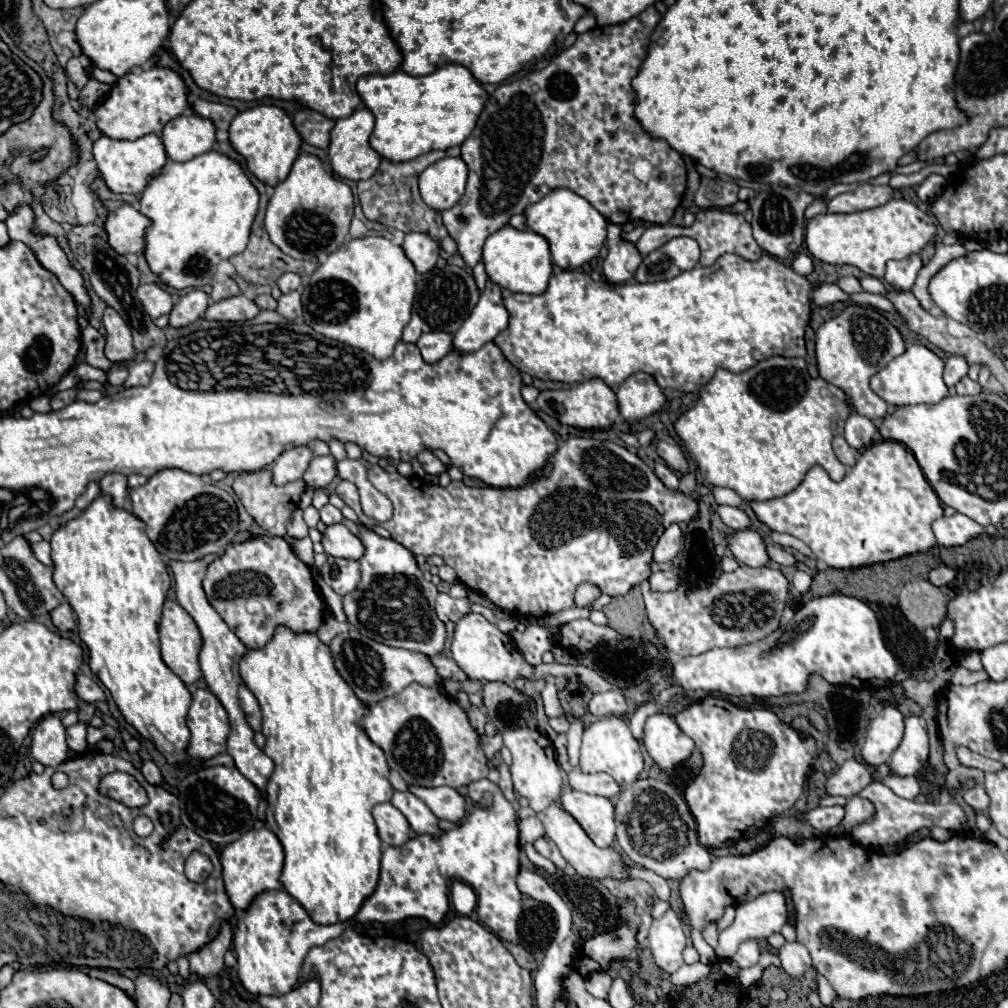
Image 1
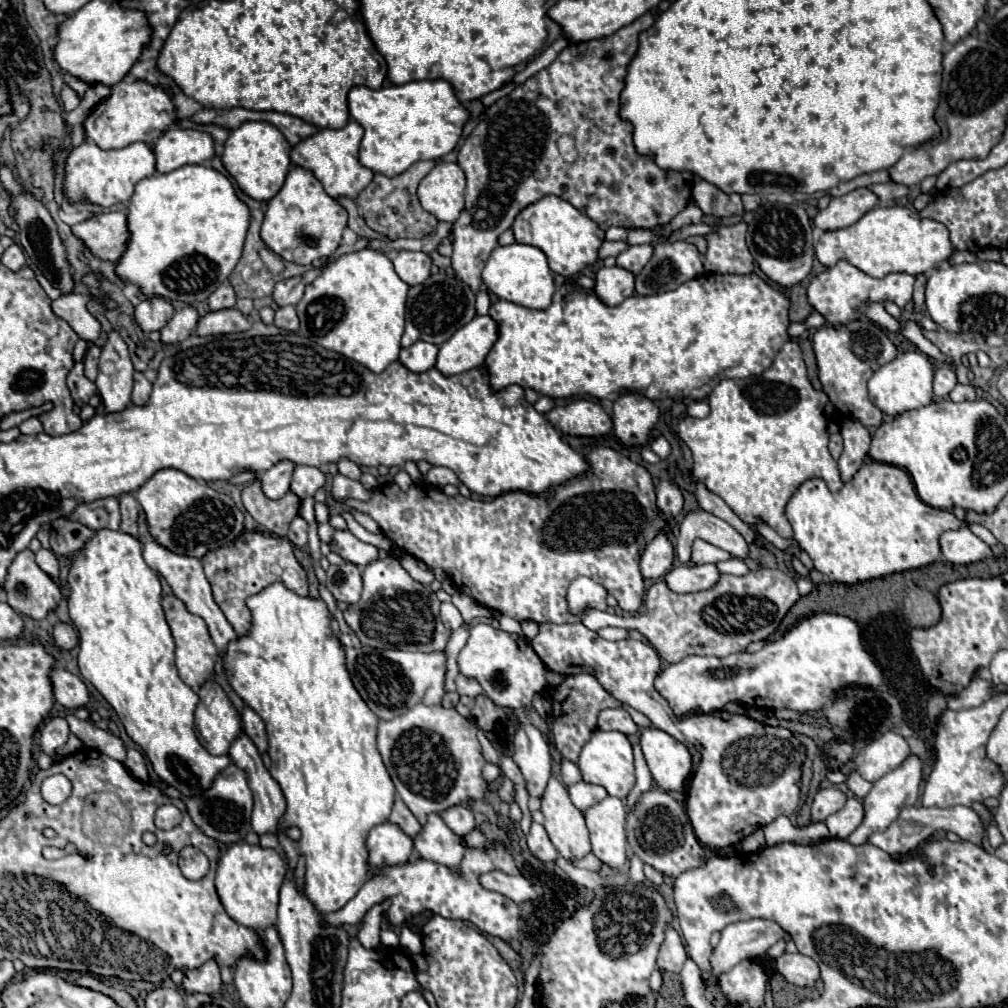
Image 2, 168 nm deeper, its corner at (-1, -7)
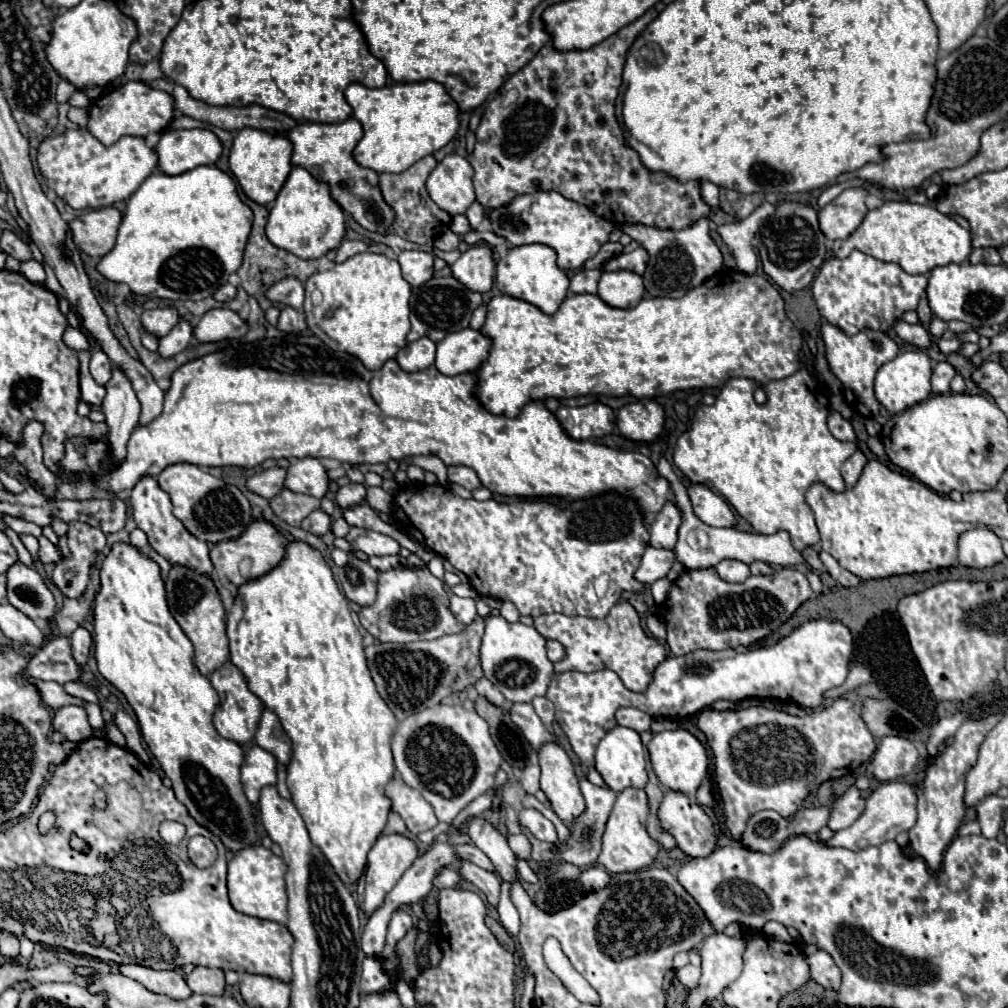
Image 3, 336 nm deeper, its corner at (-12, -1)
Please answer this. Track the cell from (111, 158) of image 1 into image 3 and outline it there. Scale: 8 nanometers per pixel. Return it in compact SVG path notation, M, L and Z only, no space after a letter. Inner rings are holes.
M77 128L43 140L37 162L49 188L55 188L57 196L71 208L81 210L103 208L127 200L143 180L155 172L157 152L145 144L145 138L125 136L111 146L103 146L87 128Z

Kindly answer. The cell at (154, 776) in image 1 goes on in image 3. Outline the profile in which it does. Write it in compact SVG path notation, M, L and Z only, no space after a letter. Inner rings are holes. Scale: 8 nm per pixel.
M117 712L115 716L115 724L119 726L119 730L125 734L127 738L127 748L145 764L149 764L149 754L145 752L143 744L141 744L141 732L139 732L139 726L135 720L131 720L125 712Z

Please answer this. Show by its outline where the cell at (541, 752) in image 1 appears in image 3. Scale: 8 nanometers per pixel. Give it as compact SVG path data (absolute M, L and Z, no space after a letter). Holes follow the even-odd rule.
M513 704L511 720L521 728L523 736L529 740L529 744L535 750L539 750L543 744L551 742L551 732L541 722L541 718L535 714L531 704Z

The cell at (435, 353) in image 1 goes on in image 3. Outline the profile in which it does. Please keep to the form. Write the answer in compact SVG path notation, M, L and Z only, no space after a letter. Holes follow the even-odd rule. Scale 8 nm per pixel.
M427 336L407 344L399 354L397 354L397 362L405 372L419 372L429 368L435 362L435 342L429 340Z

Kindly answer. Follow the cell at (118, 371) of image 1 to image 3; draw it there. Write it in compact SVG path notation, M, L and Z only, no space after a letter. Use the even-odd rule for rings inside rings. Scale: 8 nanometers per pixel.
M113 368L113 376L107 382L107 396L103 400L103 414L109 426L109 444L113 444L113 460L125 458L125 444L139 424L141 404L123 370Z

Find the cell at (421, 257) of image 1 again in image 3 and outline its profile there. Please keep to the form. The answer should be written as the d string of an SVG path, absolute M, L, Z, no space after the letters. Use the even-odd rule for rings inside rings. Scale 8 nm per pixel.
M407 250L407 252L401 252L397 260L401 264L403 278L411 286L421 286L433 276L433 260L435 260L435 256L431 252Z

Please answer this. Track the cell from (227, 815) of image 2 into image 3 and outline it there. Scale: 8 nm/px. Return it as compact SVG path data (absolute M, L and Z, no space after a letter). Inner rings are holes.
M253 746L245 754L245 762L241 766L241 784L251 804L259 802L259 792L263 786L277 782L275 766L277 766L275 756L263 750L261 746Z

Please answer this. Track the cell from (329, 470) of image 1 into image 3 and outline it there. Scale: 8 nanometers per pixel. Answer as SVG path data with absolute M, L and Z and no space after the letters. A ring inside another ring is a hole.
M309 456L303 460L291 462L291 466L287 468L285 486L293 492L323 498L327 492L327 486L329 486L329 476L327 476L327 470L321 464L321 460Z

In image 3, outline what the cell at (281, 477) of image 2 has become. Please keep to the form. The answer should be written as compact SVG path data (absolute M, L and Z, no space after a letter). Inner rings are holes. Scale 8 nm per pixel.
M273 466L269 470L263 470L255 476L251 476L247 480L247 486L251 492L263 496L263 498L273 498L277 496L283 488L285 488L285 476L287 476L287 470L281 468L281 466Z

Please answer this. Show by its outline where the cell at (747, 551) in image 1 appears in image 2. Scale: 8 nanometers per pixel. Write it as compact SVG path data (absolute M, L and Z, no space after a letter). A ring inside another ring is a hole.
M698 508L690 510L684 520L680 522L680 536L676 544L676 558L678 562L686 564L690 558L690 546L696 538L702 538L736 558L748 558L748 544L746 540L724 520L716 518L714 514Z

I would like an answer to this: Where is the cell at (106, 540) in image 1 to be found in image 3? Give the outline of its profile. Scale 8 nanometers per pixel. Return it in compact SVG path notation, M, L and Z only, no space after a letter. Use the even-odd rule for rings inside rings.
M117 542L101 564L101 588L93 604L93 628L95 628L95 660L101 676L121 690L137 714L137 722L145 742L153 756L161 764L167 778L173 782L175 796L189 808L189 814L209 828L221 842L237 852L245 846L257 844L253 806L245 800L239 768L243 762L243 750L237 742L225 740L217 734L211 716L219 704L219 696L207 676L201 676L193 664L193 644L171 616L161 568L149 556L129 542Z

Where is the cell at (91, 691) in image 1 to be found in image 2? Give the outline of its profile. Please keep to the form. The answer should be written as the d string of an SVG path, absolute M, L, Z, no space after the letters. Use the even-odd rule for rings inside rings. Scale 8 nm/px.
M54 666L50 672L50 680L52 680L54 700L60 702L62 706L76 710L76 708L82 708L88 704L88 688L80 680L80 676L74 676L74 674L66 672L64 668Z

